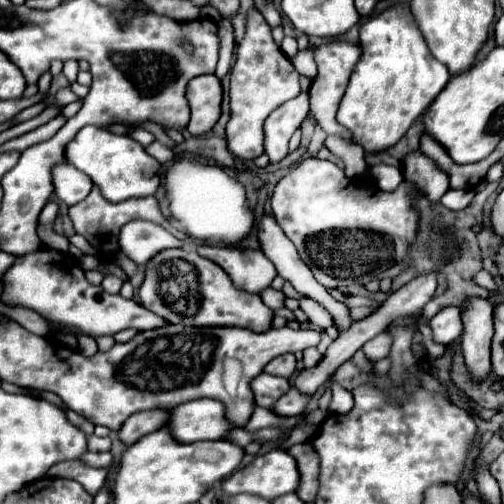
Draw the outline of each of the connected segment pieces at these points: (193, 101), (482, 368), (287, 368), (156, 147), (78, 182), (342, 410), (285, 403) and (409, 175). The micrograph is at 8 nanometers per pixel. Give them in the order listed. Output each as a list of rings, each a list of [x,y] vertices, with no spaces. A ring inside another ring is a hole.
[[[196,76],[188,82],[190,134],[206,134],[220,118],[222,86],[216,76]]]
[[[470,298],[460,304],[462,316],[462,336],[460,350],[464,354],[470,374],[484,378],[490,372],[490,342],[494,336],[492,304],[484,298]]]
[[[294,354],[276,356],[276,358],[272,358],[272,360],[264,366],[264,372],[274,374],[274,376],[284,376],[284,378],[288,378],[294,370],[296,370],[296,358],[294,358]]]
[[[154,140],[154,142],[146,148],[146,152],[148,152],[152,158],[156,158],[158,162],[168,162],[168,160],[174,158],[174,152],[172,152],[170,148],[166,148],[164,144],[160,144],[158,140]]]
[[[60,162],[52,168],[52,184],[56,196],[66,204],[72,206],[88,196],[88,190],[92,188],[90,178],[76,170],[74,166],[68,166],[68,162]]]
[[[332,382],[332,402],[330,402],[330,412],[332,414],[346,414],[348,410],[352,410],[352,394],[348,390],[344,390],[338,382]]]
[[[296,370],[292,376],[288,379],[290,383],[290,390],[276,402],[274,406],[274,414],[284,414],[284,416],[298,416],[302,412],[306,412],[306,406],[308,402],[312,400],[312,396],[308,394],[302,394],[298,388],[291,388],[294,386],[294,381],[297,378],[300,370]]]
[[[420,150],[406,156],[402,172],[404,180],[416,184],[416,188],[424,194],[430,204],[436,204],[448,190],[448,178],[444,178],[444,174],[440,174],[436,166],[428,162],[428,156],[424,156]]]

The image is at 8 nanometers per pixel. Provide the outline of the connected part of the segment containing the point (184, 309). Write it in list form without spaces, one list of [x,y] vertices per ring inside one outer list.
[[[182,248],[162,250],[144,268],[146,278],[140,288],[140,300],[144,308],[162,316],[166,322],[186,326],[240,326],[252,332],[266,332],[270,328],[274,312],[262,298],[238,290],[220,266],[196,252],[184,252]]]

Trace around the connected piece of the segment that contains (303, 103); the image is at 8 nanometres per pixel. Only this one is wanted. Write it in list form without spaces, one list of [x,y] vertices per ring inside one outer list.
[[[308,92],[278,106],[264,122],[264,148],[270,162],[280,162],[288,154],[288,140],[308,114]]]

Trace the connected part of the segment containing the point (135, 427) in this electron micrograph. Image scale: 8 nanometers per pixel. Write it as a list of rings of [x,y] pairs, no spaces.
[[[156,408],[156,410],[148,410],[148,412],[136,412],[120,428],[120,432],[118,432],[120,440],[126,442],[126,444],[134,444],[142,436],[146,436],[150,432],[156,432],[162,426],[166,426],[168,420],[170,420],[168,410],[158,410]]]

